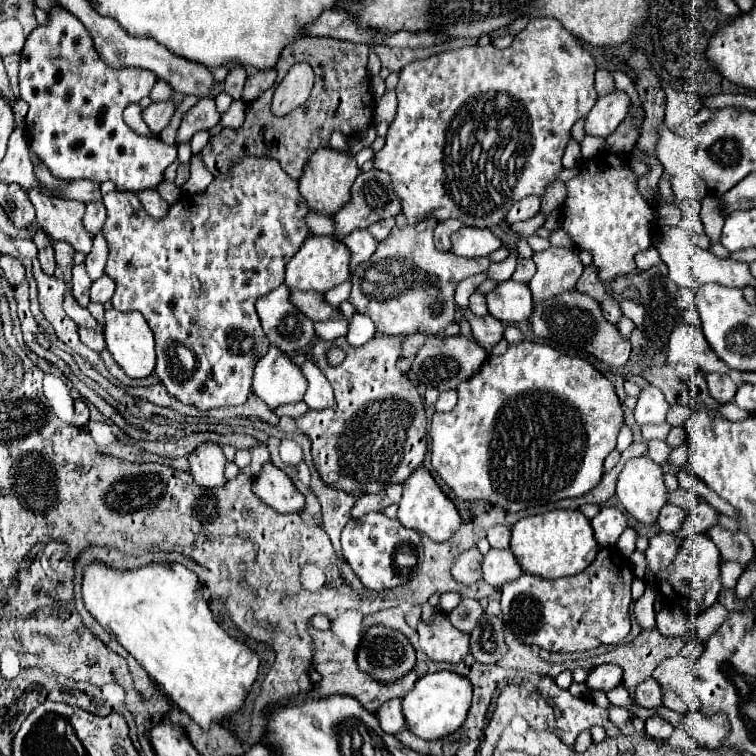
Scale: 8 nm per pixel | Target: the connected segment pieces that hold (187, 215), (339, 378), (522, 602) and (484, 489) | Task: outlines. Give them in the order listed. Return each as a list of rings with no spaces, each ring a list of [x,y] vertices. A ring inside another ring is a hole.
[[[242,158],[242,160],[238,160],[236,166],[234,166],[234,174],[230,178],[214,178],[214,182],[198,197],[197,194],[193,194],[188,200],[176,202],[164,218],[156,220],[156,218],[150,218],[146,214],[146,210],[142,208],[142,202],[138,202],[136,192],[120,192],[120,190],[108,192],[108,194],[102,196],[104,206],[108,210],[106,222],[102,226],[102,236],[106,238],[108,248],[110,248],[108,262],[106,262],[106,274],[116,282],[116,290],[114,290],[114,296],[112,296],[114,308],[118,308],[118,310],[138,310],[138,312],[142,312],[142,316],[150,324],[154,338],[156,338],[156,370],[154,372],[158,374],[158,378],[166,386],[166,390],[184,404],[192,404],[200,410],[210,410],[210,408],[218,408],[218,406],[238,406],[238,404],[244,404],[248,400],[248,396],[252,392],[252,370],[254,370],[258,358],[262,354],[266,354],[266,348],[268,348],[266,334],[260,326],[260,318],[256,314],[254,304],[256,304],[258,298],[266,296],[268,292],[272,292],[274,288],[278,288],[284,282],[282,268],[286,268],[290,258],[298,252],[298,248],[302,246],[302,242],[306,240],[310,230],[308,230],[306,220],[304,220],[308,206],[306,206],[306,200],[302,198],[302,194],[298,190],[298,182],[294,178],[290,178],[280,168],[280,164],[272,158]],[[174,344],[182,344],[196,354],[194,374],[184,376],[184,368],[182,368],[178,356],[170,356],[170,346],[174,346]]]
[[[374,336],[364,346],[350,346],[346,338],[338,338],[334,342],[316,340],[314,344],[314,362],[322,370],[322,374],[330,380],[336,396],[336,406],[324,410],[308,410],[302,418],[296,420],[298,428],[312,440],[312,458],[314,466],[320,472],[322,480],[328,486],[346,490],[356,498],[368,492],[380,492],[388,484],[406,482],[408,476],[422,464],[426,456],[426,414],[424,404],[418,394],[418,388],[398,370],[394,368],[400,358],[400,338],[390,336]],[[342,348],[344,360],[340,366],[330,366],[326,360],[328,350]]]
[[[614,546],[600,548],[594,562],[580,574],[558,580],[522,574],[518,580],[502,586],[502,618],[520,642],[554,652],[578,652],[602,644],[618,644],[630,632],[628,606],[632,600],[632,580],[628,560]]]
[[[530,340],[508,344],[508,350],[500,356],[490,354],[486,358],[486,362],[480,366],[480,370],[472,378],[466,378],[466,382],[462,382],[456,390],[458,390],[456,408],[450,412],[444,412],[444,414],[434,412],[434,416],[432,416],[432,424],[428,430],[428,434],[432,438],[432,454],[430,454],[432,466],[440,474],[444,484],[460,500],[486,500],[490,504],[502,506],[508,512],[520,512],[530,506],[542,506],[548,502],[556,502],[562,498],[574,498],[574,496],[582,496],[582,494],[590,492],[600,482],[600,478],[604,474],[604,458],[616,448],[616,436],[618,436],[620,428],[624,426],[624,410],[622,410],[616,390],[608,378],[604,378],[590,362],[586,362],[582,358],[566,356],[548,344],[536,344]]]

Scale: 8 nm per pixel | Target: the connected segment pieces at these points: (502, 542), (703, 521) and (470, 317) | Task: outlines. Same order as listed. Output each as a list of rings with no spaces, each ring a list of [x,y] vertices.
[[[496,524],[488,530],[488,542],[492,548],[508,548],[510,546],[510,528]]]
[[[700,500],[700,502],[698,502],[698,508],[686,518],[682,530],[678,532],[680,542],[682,542],[684,538],[692,536],[692,534],[706,532],[710,526],[714,526],[714,524],[718,522],[718,516],[720,516],[720,512],[718,512],[714,506],[710,506],[706,500]]]
[[[469,308],[464,310],[464,315],[466,320],[470,322],[470,326],[472,326],[472,334],[474,334],[476,342],[478,342],[482,348],[486,348],[488,352],[490,352],[490,348],[492,348],[496,342],[502,340],[502,336],[504,336],[504,324],[502,324],[500,320],[496,320],[494,316],[486,314],[486,316],[478,318],[476,314],[472,314],[472,310]]]

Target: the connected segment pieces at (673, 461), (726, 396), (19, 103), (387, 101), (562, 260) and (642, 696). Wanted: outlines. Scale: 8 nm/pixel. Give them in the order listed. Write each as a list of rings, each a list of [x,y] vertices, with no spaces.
[[[686,443],[673,449],[669,461],[673,468],[681,468],[687,463],[688,446]]]
[[[706,374],[706,382],[708,382],[710,394],[722,404],[732,402],[732,398],[734,398],[734,394],[738,390],[736,382],[728,374]]]
[[[17,100],[12,107],[16,127],[23,127],[25,125],[25,117],[28,111],[28,105],[23,100]]]
[[[388,90],[384,96],[376,102],[374,122],[392,122],[396,116],[396,92]]]
[[[554,248],[534,254],[536,274],[528,282],[534,292],[534,304],[552,298],[564,290],[574,290],[576,280],[582,274],[582,262],[578,258],[578,248]]]
[[[652,676],[646,678],[646,682],[642,682],[636,688],[636,702],[638,702],[640,708],[658,708],[658,706],[662,706],[662,688]]]

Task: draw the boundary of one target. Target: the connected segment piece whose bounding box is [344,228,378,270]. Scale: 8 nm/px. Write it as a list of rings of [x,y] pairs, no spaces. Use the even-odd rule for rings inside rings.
[[[362,228],[362,230],[354,230],[350,232],[346,238],[344,238],[344,244],[348,246],[350,254],[352,254],[352,262],[350,262],[350,268],[354,270],[360,262],[368,260],[370,254],[376,250],[378,242],[376,238],[368,232],[368,228]]]

